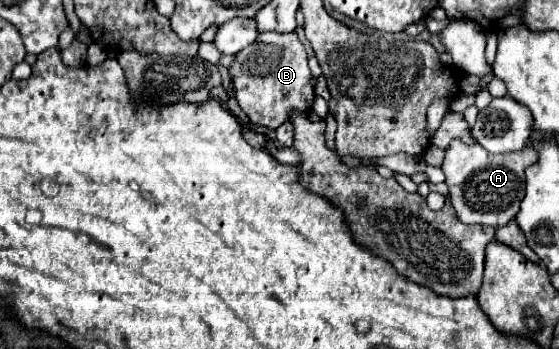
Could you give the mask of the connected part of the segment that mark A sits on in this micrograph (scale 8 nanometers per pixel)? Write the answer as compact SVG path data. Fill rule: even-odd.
M455 139L445 151L445 161L441 169L447 177L445 183L449 187L449 195L453 197L453 207L459 221L491 225L497 229L515 219L519 205L525 197L525 169L533 165L533 161L537 163L537 157L539 155L531 145L515 153L491 155L485 153L479 143L465 145Z

